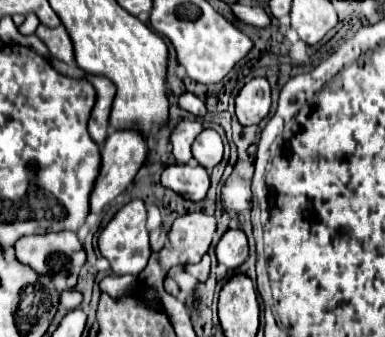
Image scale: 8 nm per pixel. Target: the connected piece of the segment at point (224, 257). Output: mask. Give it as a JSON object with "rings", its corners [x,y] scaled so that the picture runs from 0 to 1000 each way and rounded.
{"rings":[[[595,677],[558,730],[558,760],[569,783],[590,789],[595,801],[616,801],[647,754],[642,700],[626,677]]]}

